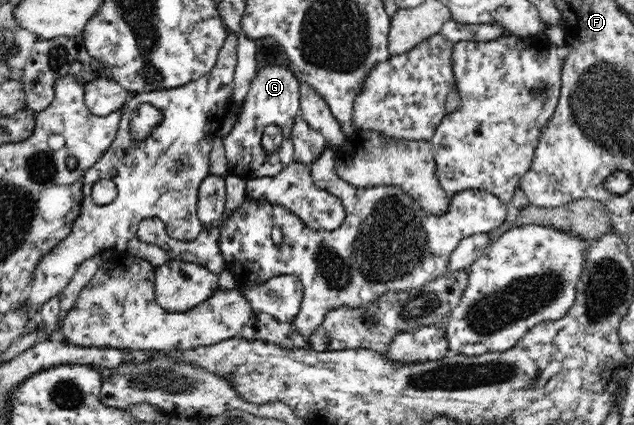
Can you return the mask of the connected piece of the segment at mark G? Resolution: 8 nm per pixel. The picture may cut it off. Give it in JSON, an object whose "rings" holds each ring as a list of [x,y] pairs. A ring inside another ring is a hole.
{"rings":[[[268,65],[256,71],[252,79],[248,94],[244,102],[239,106],[235,123],[232,125],[228,136],[223,139],[228,159],[229,175],[239,177],[250,182],[256,178],[277,176],[294,160],[295,152],[291,128],[295,116],[300,110],[300,81],[289,68],[280,65]],[[268,125],[282,127],[283,141],[278,152],[267,154],[263,148],[262,138],[264,129]]]}

